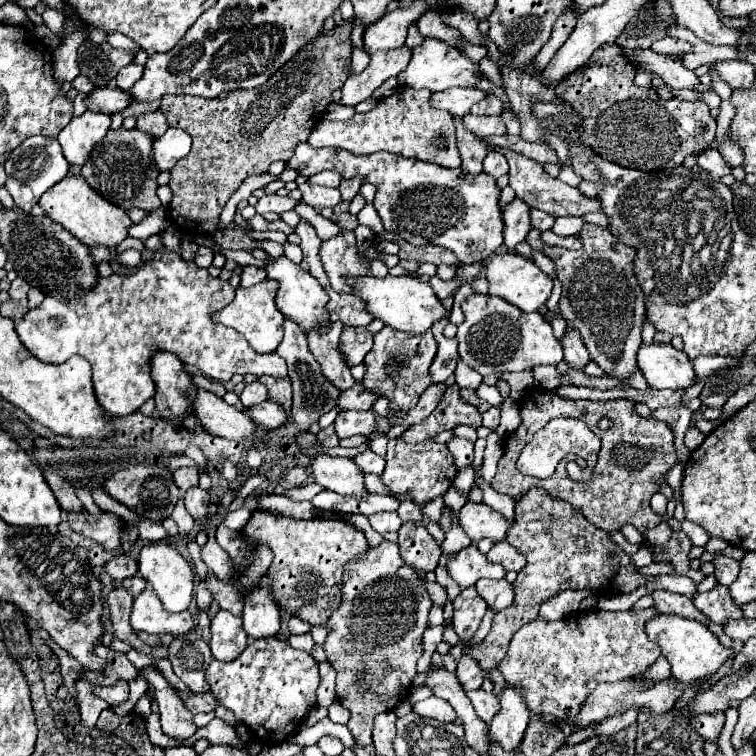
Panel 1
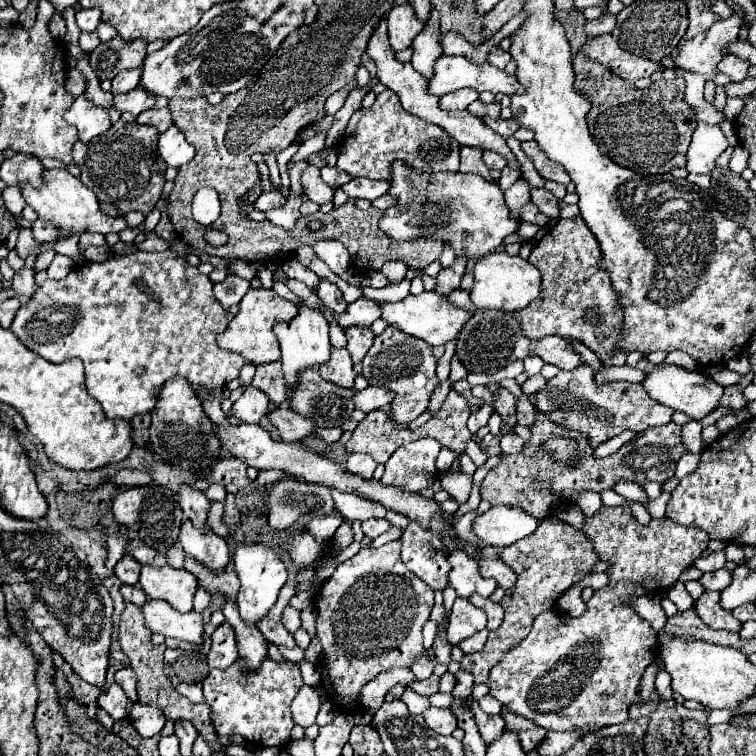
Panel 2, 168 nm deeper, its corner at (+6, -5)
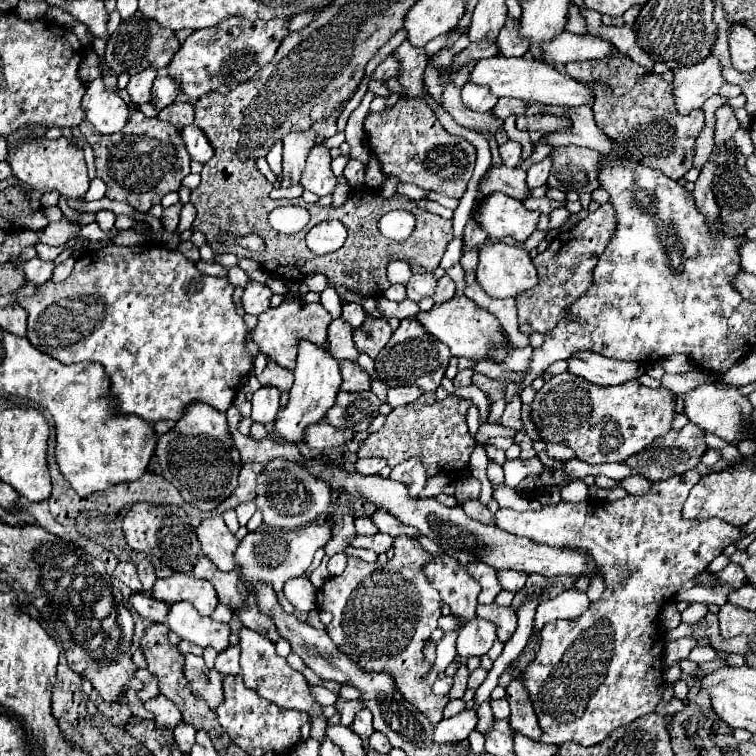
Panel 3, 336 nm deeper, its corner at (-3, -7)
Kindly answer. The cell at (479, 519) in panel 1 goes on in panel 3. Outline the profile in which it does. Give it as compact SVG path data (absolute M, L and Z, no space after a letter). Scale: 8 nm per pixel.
M687 471L667 481L653 483L647 495L627 495L617 501L589 501L589 503L565 503L547 505L543 511L513 511L499 509L495 513L495 525L503 531L529 537L541 545L553 547L583 547L589 551L605 577L607 589L603 597L573 621L551 621L541 631L541 647L525 667L521 683L529 693L539 725L543 729L541 741L563 745L565 741L577 741L585 747L601 743L613 729L635 721L641 715L653 713L661 701L665 681L661 667L663 645L655 645L661 639L659 611L667 599L671 599L687 581L701 573L723 547L739 541L741 529L729 527L719 519L707 521L685 521L681 507L687 499L687 491L701 479L699 471Z

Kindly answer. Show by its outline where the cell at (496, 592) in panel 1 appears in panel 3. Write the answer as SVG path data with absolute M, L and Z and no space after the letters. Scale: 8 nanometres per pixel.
M497 603L491 605L477 605L477 615L483 619L489 619L497 625L497 639L501 643L505 643L507 639L511 639L511 635L517 629L517 615L511 607L499 607Z

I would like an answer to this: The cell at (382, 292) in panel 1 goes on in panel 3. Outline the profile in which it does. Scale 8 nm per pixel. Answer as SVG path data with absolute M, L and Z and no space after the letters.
M453 297L441 305L433 305L429 311L421 311L415 317L423 329L445 343L451 349L451 355L455 357L471 357L471 359L489 359L487 347L493 343L497 347L505 345L505 335L499 325L499 319L491 315L487 309L481 309L467 297Z

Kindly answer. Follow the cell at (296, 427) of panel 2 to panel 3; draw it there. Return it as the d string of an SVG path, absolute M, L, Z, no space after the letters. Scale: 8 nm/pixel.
M325 421L313 423L305 429L305 445L311 449L327 449L327 447L337 447L343 445L345 441L349 441L353 437L353 431L345 431L339 427L331 427Z

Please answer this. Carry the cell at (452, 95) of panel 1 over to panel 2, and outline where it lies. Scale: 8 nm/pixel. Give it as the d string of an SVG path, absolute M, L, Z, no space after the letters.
M460 89L456 93L448 93L440 97L440 107L446 111L462 111L476 99L478 99L478 93L474 89Z

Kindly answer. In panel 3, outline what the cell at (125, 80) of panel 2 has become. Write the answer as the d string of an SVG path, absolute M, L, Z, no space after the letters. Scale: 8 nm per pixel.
M143 69L141 73L133 75L129 79L129 85L127 85L127 93L129 93L131 101L135 101L137 105L149 103L151 101L153 79L155 79L155 69Z

